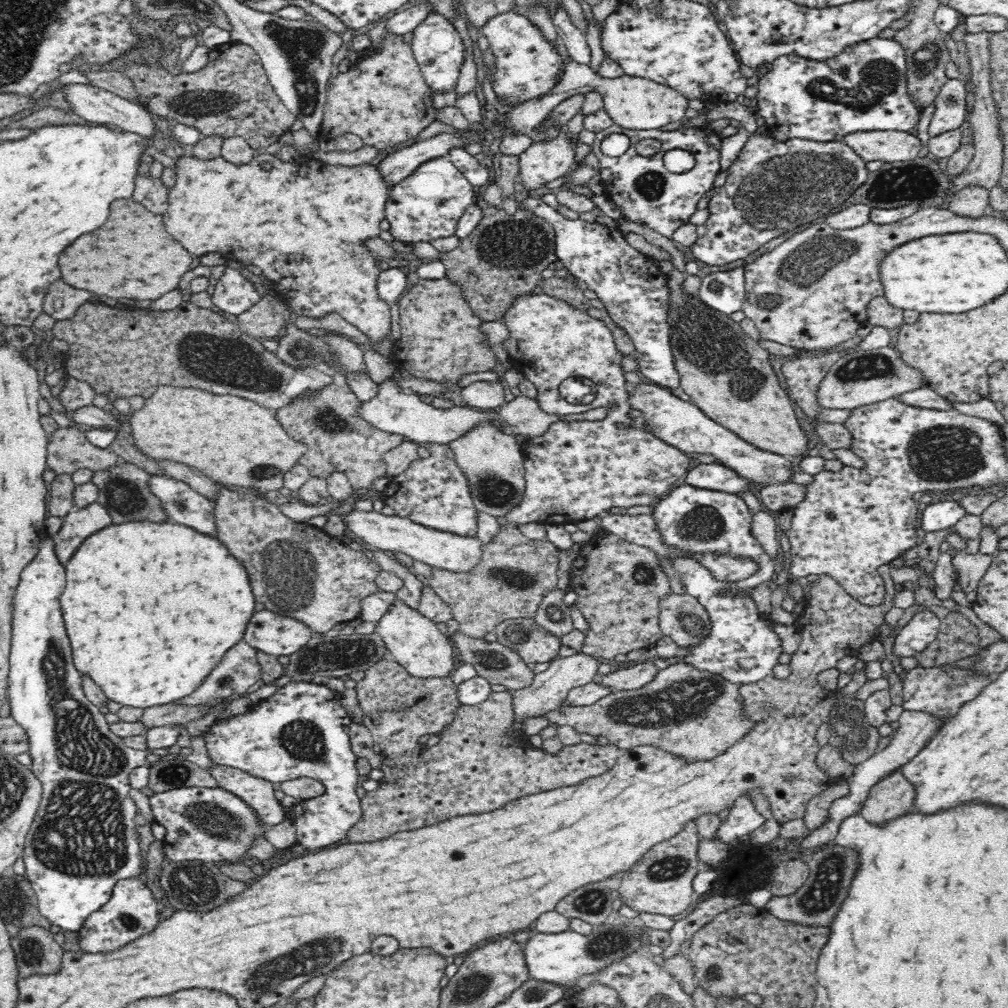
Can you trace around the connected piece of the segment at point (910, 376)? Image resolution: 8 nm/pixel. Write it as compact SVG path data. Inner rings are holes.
M890 347L876 350L857 350L844 355L828 370L826 378L822 380L818 390L818 399L822 408L843 409L858 408L860 405L869 405L888 400L926 387L926 375L918 367L910 366L902 359L902 355Z

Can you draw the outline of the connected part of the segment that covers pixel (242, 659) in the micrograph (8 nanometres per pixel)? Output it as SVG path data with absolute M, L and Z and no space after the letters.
M238 642L228 650L202 686L178 704L206 704L210 700L248 693L248 689L262 679L262 672L257 649L246 642Z

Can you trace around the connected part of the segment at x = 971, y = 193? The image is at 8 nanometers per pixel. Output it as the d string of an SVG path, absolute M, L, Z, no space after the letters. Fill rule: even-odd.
M966 186L964 190L951 194L947 210L966 219L984 217L984 210L989 204L989 191L977 186Z

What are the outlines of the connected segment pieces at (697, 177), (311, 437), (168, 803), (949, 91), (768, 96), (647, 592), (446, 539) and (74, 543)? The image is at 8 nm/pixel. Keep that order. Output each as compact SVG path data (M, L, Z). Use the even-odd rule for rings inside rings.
M614 123L595 134L594 152L599 160L599 173L604 182L606 196L622 211L626 221L643 223L664 236L672 236L679 226L688 223L690 216L698 210L700 199L712 188L716 176L721 172L719 163L722 138L715 127L684 127L672 131L660 129L630 130ZM609 134L625 134L630 139L630 148L624 154L610 156L600 148L602 140ZM653 138L660 142L658 152L650 156L638 154L638 142ZM668 150L687 150L695 158L692 169L680 174L664 166L664 154Z
M338 380L324 388L316 398L298 398L292 406L276 412L278 420L292 438L308 445L310 451L299 461L312 477L326 479L334 471L346 474L354 490L365 491L374 480L387 476L385 454L400 446L406 437L382 432L363 421L355 410L361 400L350 386Z
M182 787L149 797L156 823L166 828L163 838L165 862L200 860L215 864L242 864L268 827L246 799L222 787Z
M960 78L948 79L934 100L934 112L929 124L930 136L947 130L956 130L967 120L967 85Z
M872 38L872 40L858 42L857 45L850 46L847 50L844 50L842 54L839 54L832 61L828 62L816 62L806 58L802 58L798 55L784 55L778 57L776 61L772 62L770 70L759 78L759 86L757 92L757 113L753 113L754 118L758 120L760 116L764 118L766 126L772 131L782 131L789 139L802 138L807 141L818 142L841 142L845 137L848 137L854 132L870 132L870 130L897 130L897 131L911 131L911 128L918 124L919 110L915 104L909 100L906 88L906 74L907 74L907 62L905 59L905 50L902 45L892 39L888 38Z
M610 531L592 536L582 544L578 557L572 562L569 574L569 589L576 593L578 610L586 618L589 628L581 651L593 657L614 659L618 654L628 654L632 650L646 650L662 642L660 629L661 601L672 594L670 578L664 572L667 559L651 549L623 541Z
M356 508L346 514L340 514L339 517L346 528L350 530L352 537L358 541L366 542L371 549L380 549L389 553L392 551L402 552L402 554L411 556L413 560L420 560L430 567L458 574L470 574L482 562L483 543L478 537L459 537L455 534L427 529L407 518L383 515L376 511L364 512Z
M94 502L76 508L63 517L60 530L50 536L54 545L54 554L65 567L86 538L112 524L112 517L101 504Z

